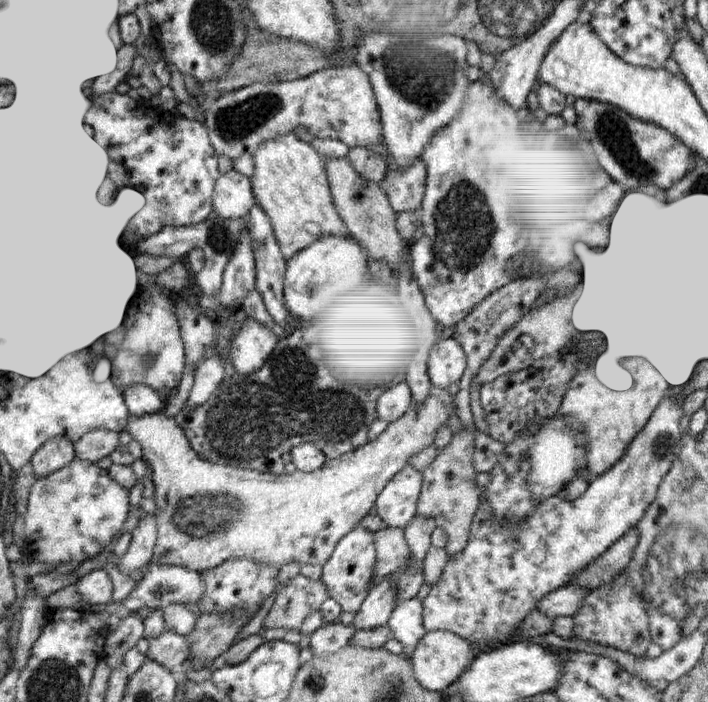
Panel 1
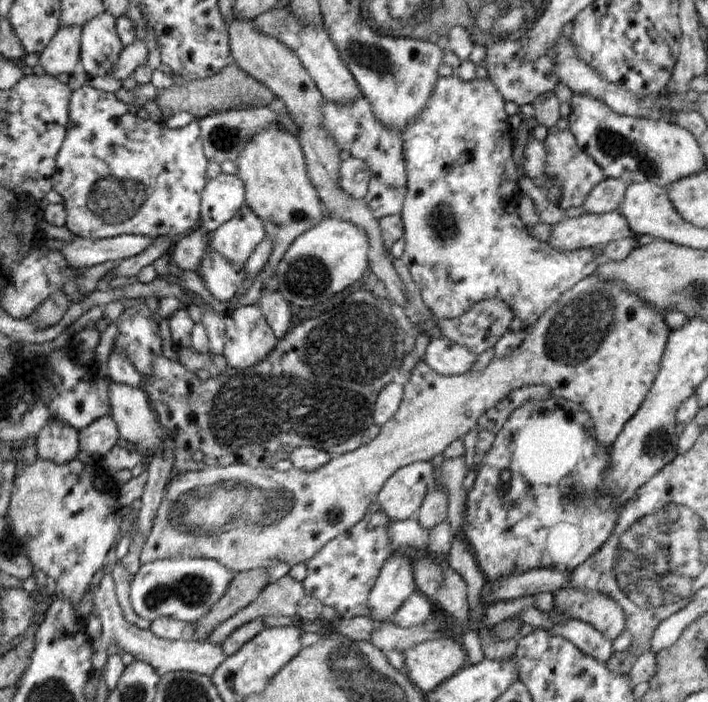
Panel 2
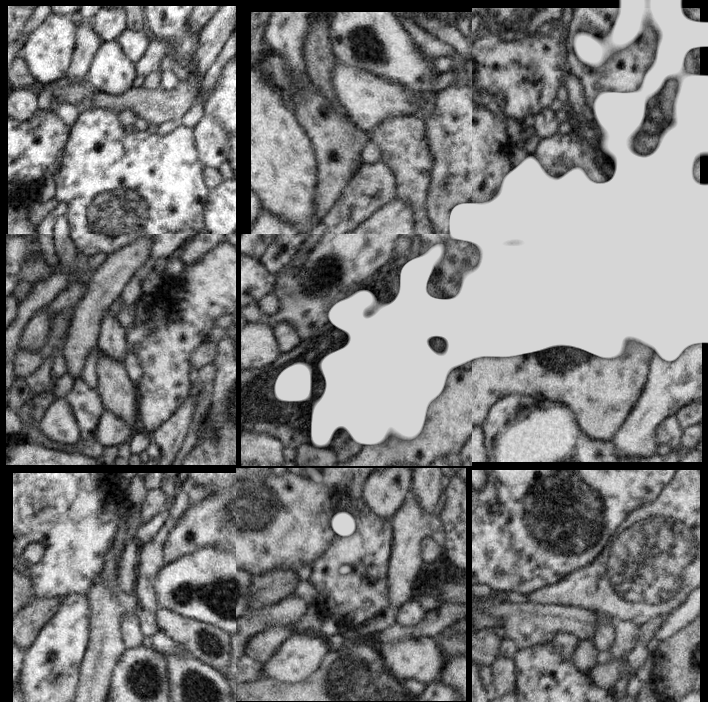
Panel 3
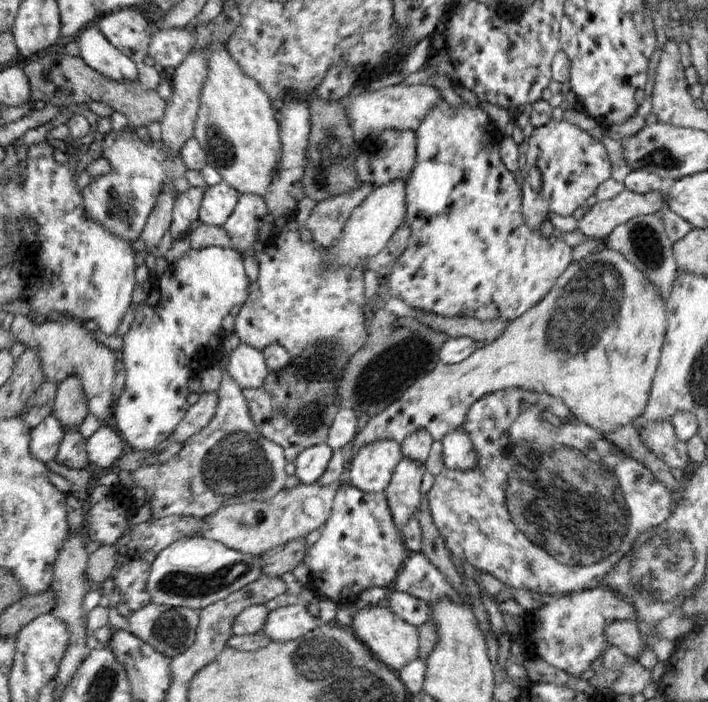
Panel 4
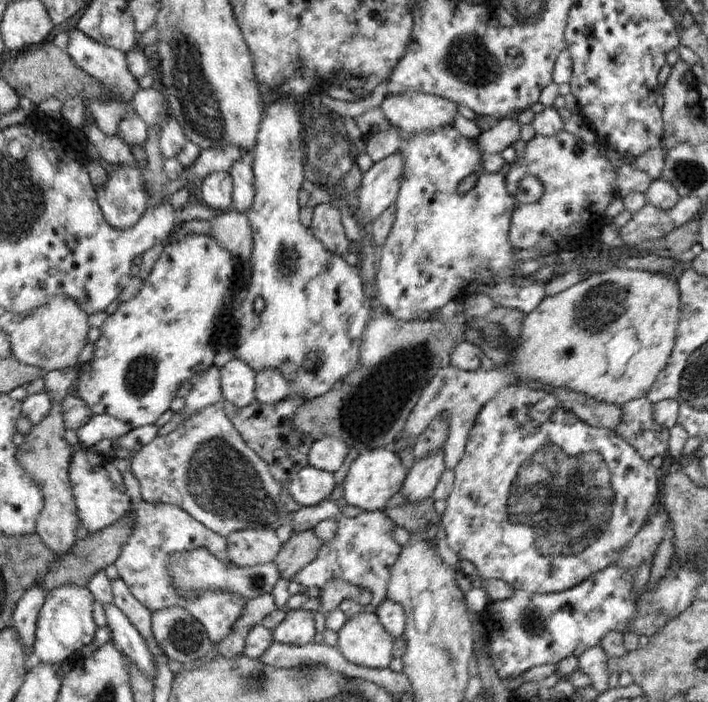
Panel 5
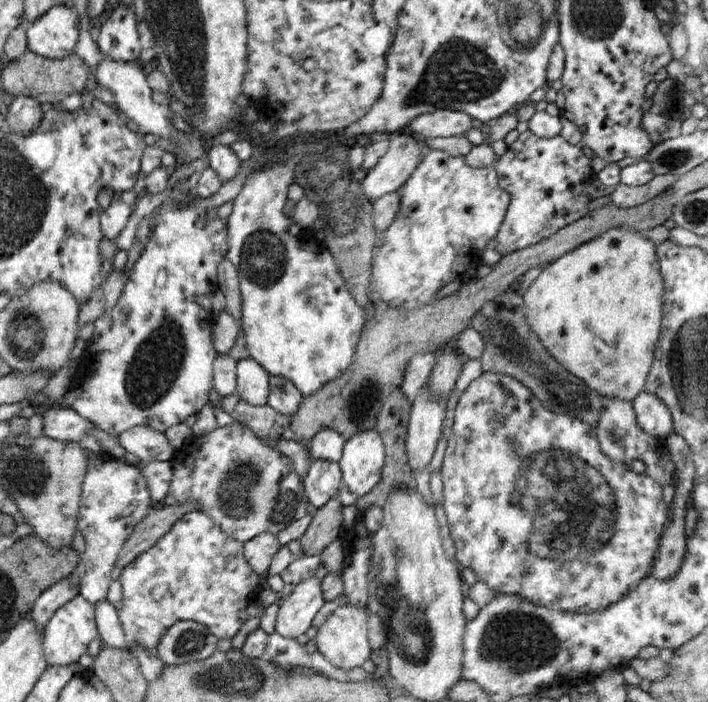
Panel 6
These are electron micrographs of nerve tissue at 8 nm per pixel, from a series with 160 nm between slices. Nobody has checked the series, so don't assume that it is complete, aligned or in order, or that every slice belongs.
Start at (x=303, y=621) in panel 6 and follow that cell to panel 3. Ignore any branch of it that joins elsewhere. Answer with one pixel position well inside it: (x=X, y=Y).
(x=301, y=656)

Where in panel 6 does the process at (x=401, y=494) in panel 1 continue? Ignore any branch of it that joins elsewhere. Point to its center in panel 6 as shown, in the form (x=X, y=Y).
(x=363, y=459)

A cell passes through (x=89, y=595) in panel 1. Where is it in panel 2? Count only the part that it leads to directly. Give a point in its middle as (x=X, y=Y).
(x=200, y=657)

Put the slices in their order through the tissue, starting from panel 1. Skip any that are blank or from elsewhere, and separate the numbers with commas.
1, 2, 3, 4, 5, 6

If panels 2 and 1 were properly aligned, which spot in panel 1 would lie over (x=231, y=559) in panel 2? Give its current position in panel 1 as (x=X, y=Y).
(x=239, y=565)

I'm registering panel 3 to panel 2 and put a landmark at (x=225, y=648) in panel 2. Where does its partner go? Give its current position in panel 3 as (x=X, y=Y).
(x=241, y=656)

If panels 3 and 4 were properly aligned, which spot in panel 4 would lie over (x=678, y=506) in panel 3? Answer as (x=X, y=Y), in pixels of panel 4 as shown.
(x=692, y=509)

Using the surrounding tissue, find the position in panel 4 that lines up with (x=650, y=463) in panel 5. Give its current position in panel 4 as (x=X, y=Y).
(x=660, y=486)

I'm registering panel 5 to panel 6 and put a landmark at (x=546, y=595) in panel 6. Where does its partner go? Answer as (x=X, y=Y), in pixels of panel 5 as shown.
(x=536, y=584)

